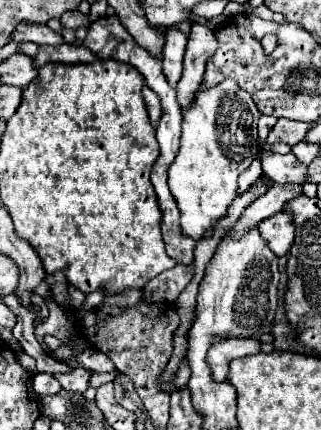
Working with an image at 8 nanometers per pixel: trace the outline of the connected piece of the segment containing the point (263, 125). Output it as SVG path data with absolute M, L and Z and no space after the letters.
M260 115L260 119L258 119L258 135L260 135L260 139L262 139L262 141L268 137L270 129L274 127L274 123L276 123L276 121L278 121L276 117L270 117L270 115Z

